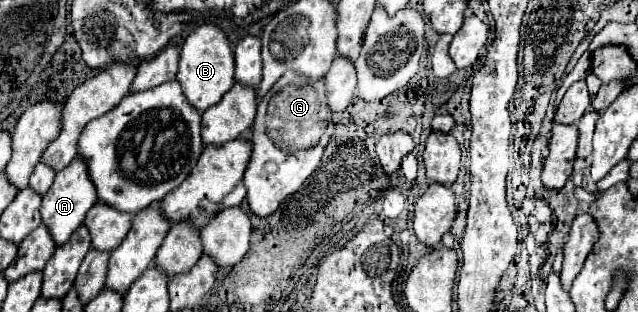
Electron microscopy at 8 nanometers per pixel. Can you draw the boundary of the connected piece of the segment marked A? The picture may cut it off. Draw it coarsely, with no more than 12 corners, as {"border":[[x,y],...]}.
{"border":[[76,157],[42,199],[42,221],[58,245],[96,203],[88,165]]}

